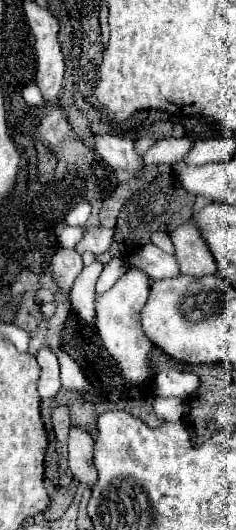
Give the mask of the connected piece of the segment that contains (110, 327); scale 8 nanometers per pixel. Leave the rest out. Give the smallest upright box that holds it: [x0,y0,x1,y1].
[94,268,152,382]

